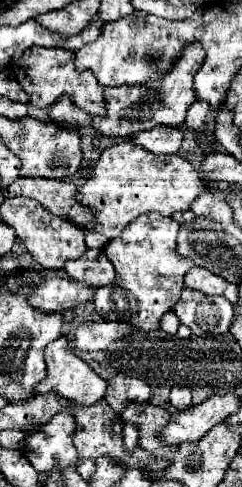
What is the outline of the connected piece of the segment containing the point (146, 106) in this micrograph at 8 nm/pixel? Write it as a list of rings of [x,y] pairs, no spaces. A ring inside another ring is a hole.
[[[187,44],[179,58],[175,58],[169,74],[149,78],[143,84],[135,86],[113,86],[105,88],[105,104],[107,104],[107,116],[103,120],[95,120],[93,116],[87,116],[87,112],[79,112],[75,104],[63,96],[59,104],[53,104],[49,108],[49,114],[55,124],[65,128],[83,128],[93,126],[101,130],[105,136],[133,136],[143,130],[153,130],[155,126],[181,126],[187,116],[187,108],[197,100],[195,88],[193,88],[193,76],[203,66],[205,50],[201,44]]]

